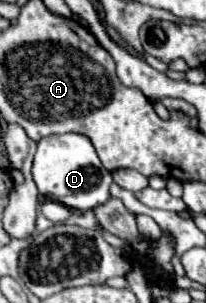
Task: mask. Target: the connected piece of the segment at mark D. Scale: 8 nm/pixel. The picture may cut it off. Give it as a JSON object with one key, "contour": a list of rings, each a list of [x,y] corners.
{"contour":[[[78,133],[50,135],[38,141],[32,163],[32,179],[44,199],[62,203],[78,211],[90,211],[98,205],[104,205],[110,197],[112,185],[112,173],[100,163],[98,155],[94,153],[94,147],[90,145],[90,139]]]}

